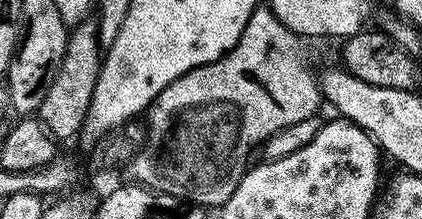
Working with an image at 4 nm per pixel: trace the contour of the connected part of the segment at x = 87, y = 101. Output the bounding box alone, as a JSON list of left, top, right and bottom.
[37,18,100,142]

